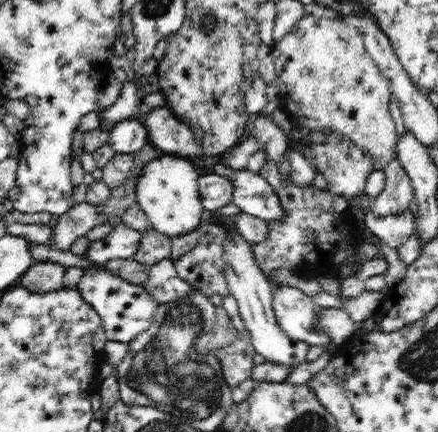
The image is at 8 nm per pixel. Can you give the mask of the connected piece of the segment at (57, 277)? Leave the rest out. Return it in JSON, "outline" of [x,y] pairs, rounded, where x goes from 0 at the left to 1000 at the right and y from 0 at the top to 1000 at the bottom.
{"outline":[[[84,604],[62,623],[39,660],[62,676],[98,683],[146,669],[144,639],[144,616],[112,604]]]}

